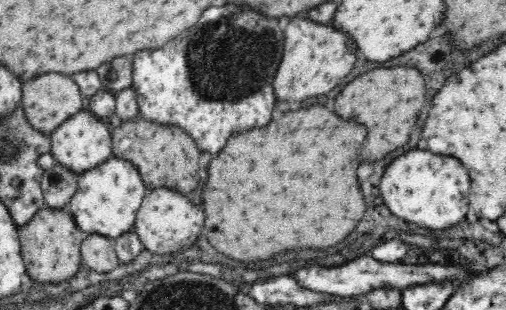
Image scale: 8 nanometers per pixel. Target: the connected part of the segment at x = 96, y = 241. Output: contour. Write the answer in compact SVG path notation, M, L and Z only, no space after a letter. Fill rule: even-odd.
M89 234L81 244L83 263L100 274L112 271L119 264L113 244L114 240L106 235Z

